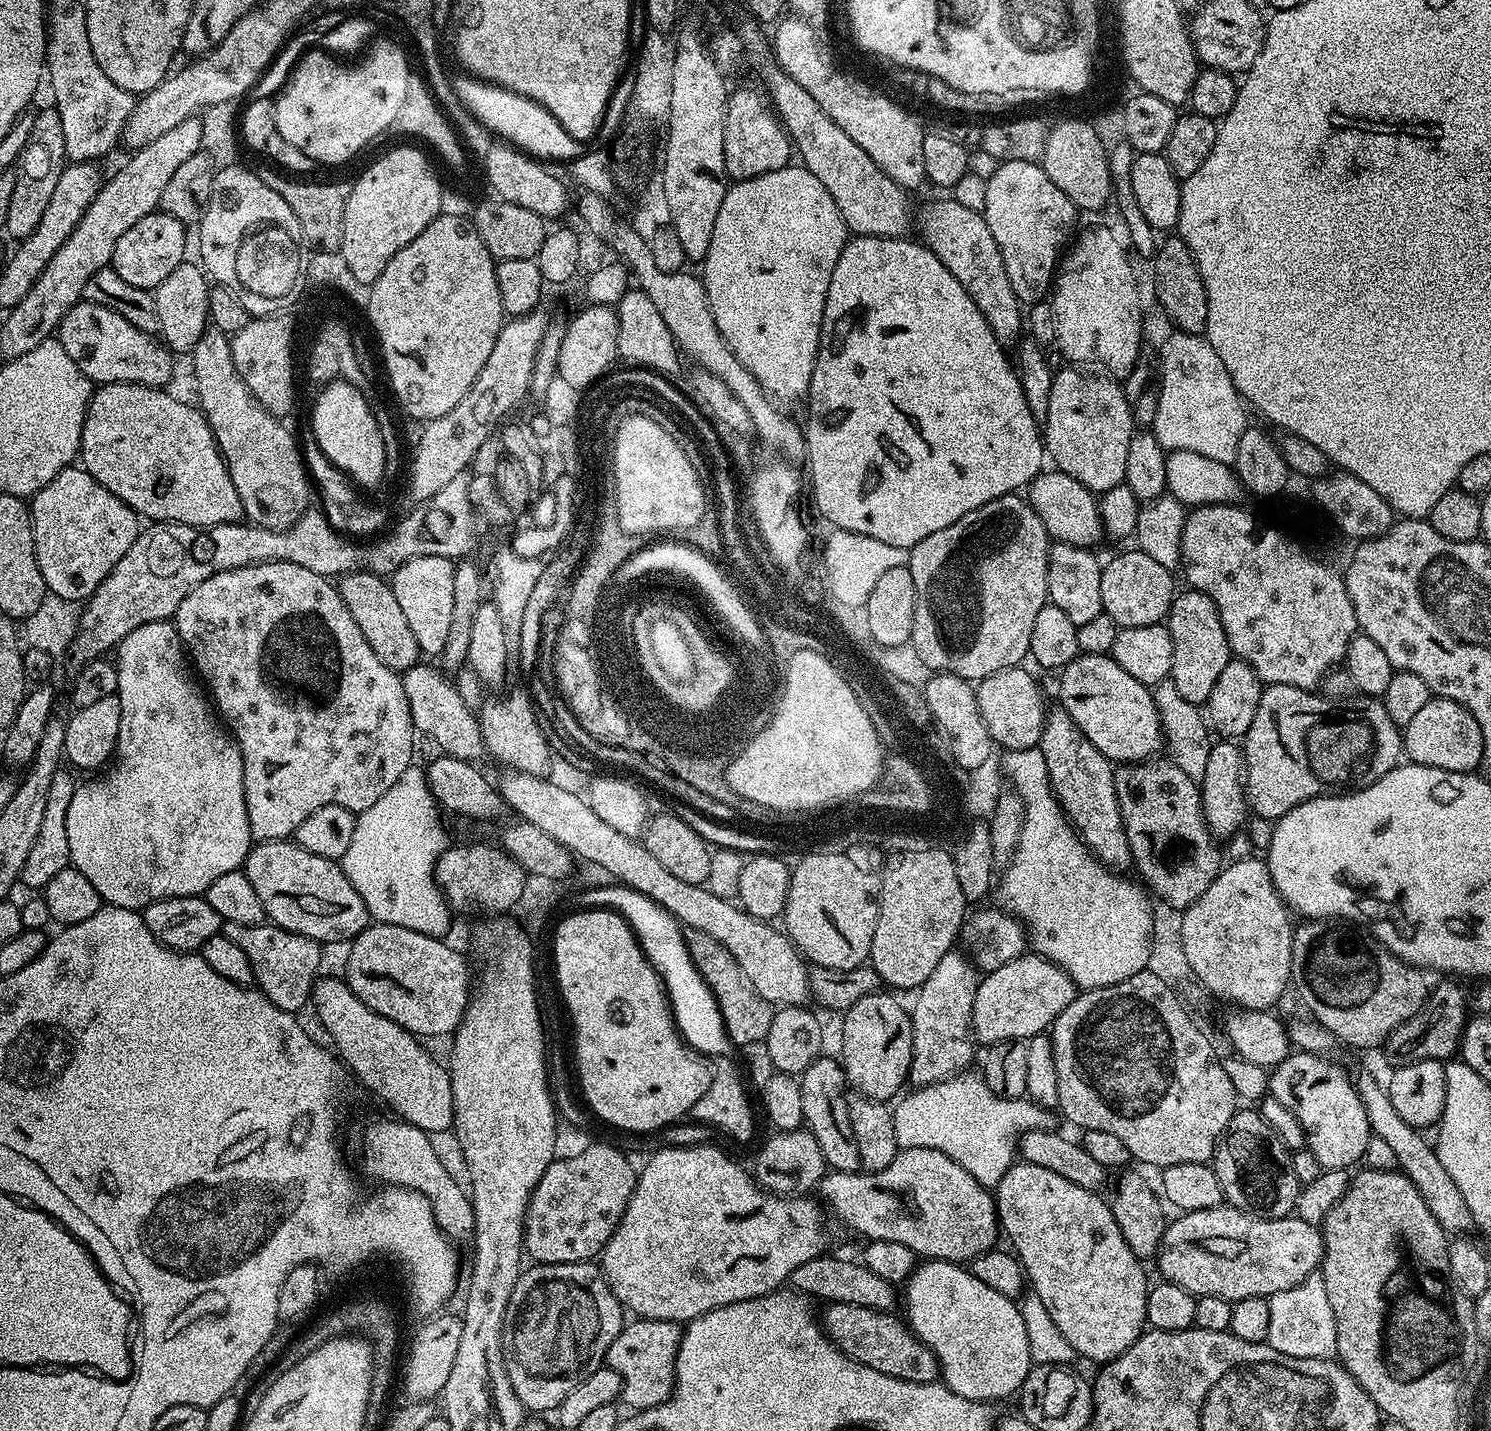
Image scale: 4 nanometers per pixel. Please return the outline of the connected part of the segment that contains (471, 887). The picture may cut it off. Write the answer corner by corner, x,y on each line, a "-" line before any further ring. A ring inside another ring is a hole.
499,843
460,844
445,848
436,863
436,882
453,909
468,912
477,904
492,912
488,914
508,914
515,909
522,898
527,884
528,873
518,861
505,852

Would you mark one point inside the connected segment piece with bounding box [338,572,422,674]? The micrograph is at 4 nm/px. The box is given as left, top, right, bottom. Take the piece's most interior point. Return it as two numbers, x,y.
370,599

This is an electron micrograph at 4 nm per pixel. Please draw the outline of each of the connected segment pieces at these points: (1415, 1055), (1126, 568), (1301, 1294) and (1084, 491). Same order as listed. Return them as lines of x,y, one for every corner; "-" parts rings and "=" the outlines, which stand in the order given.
1448,982
1452,984
1440,984
1431,989
1428,994
1428,1003
1421,1008
1414,1018
1410,1018
1406,1022
1402,1022
1402,1026
1398,1026
1388,1035
1387,1040
1384,1041
1383,1051
1388,1051
1388,1056
1393,1060
1393,1065
1399,1066
1401,1064
1413,1064
1419,1060
1439,1060
1441,1062
1448,1062
1457,1055
1460,1047
1460,1039
1464,1033
1464,1025
1470,1019
1469,1009
1466,1007
1466,992
1459,988
1459,983
=
1139,550
1120,552
1109,564
1100,570
1102,586
1103,615
1114,618
1117,629
1130,626
1154,626
1167,617
1172,597
1178,591
1178,585
1172,581
1173,569
1162,566
1157,559
=
1323,1273
1309,1275
1296,1287
1269,1297
1270,1330
1267,1343
1290,1357
1331,1359
1337,1350
1337,1324
1326,1295
=
1059,470
1041,471
1026,489
1026,499
1039,514
1049,537
1061,544
1073,544
1079,548
1095,549
1099,540
1105,539
1104,527
1100,521
1100,506
1097,493
1091,492
1082,482
1076,481

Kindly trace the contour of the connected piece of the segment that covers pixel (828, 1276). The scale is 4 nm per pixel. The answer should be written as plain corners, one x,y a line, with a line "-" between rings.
821,1254
810,1258
810,1262
802,1262
802,1266
794,1270
790,1284
797,1293
813,1301
824,1300
823,1302
828,1304
866,1306
870,1310
879,1312
892,1312
895,1309
895,1304
898,1304
898,1292
893,1285
878,1278
878,1274
874,1274
874,1270
865,1268
863,1263
856,1261
855,1264
852,1260
843,1260
840,1256
828,1255

